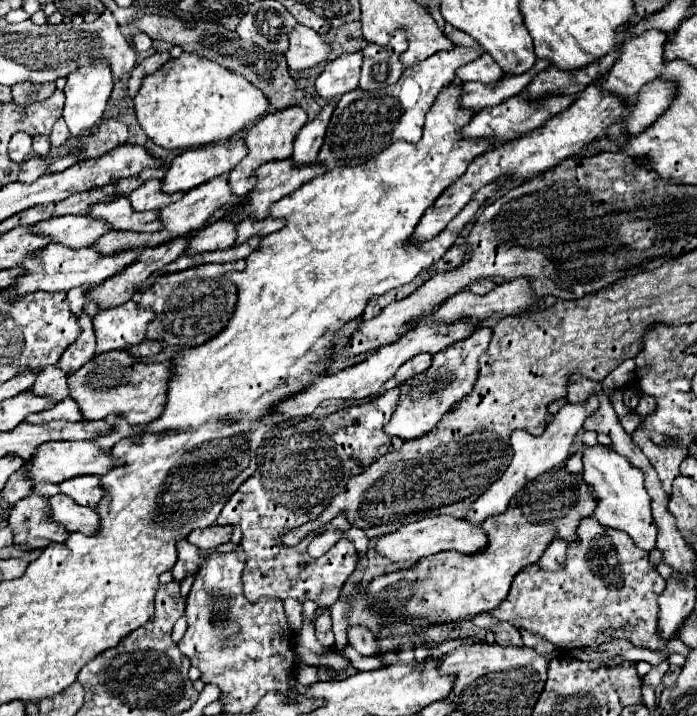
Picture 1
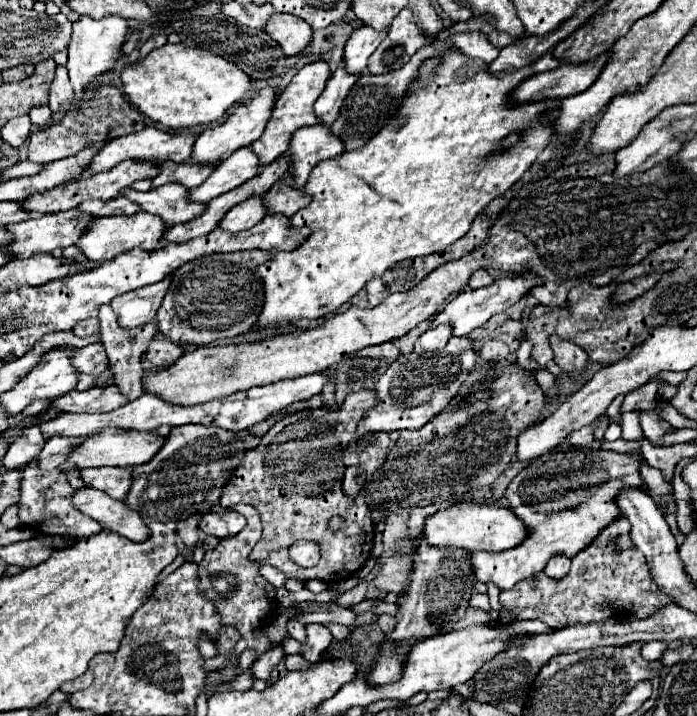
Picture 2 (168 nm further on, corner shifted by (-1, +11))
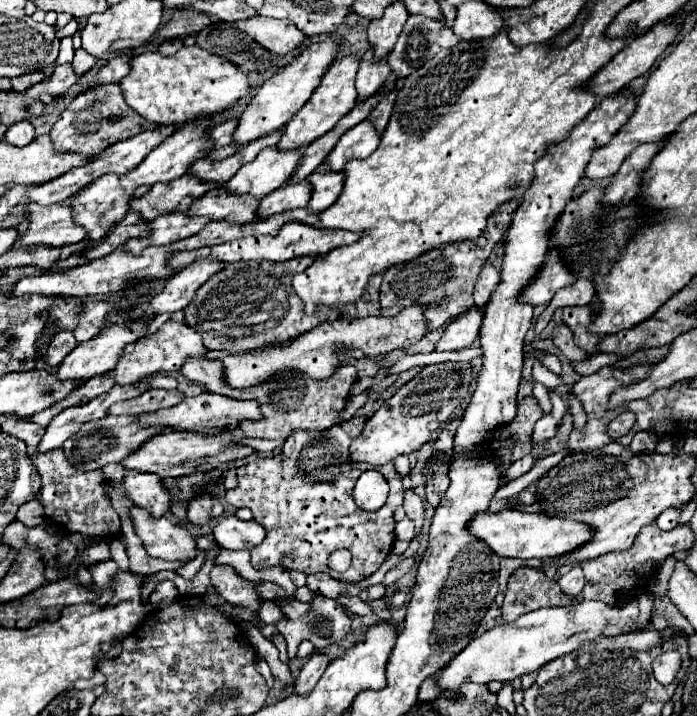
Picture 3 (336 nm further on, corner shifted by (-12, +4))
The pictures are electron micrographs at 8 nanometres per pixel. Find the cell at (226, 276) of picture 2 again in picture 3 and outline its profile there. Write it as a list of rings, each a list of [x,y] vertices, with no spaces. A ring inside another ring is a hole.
[[[304,256],[296,260],[286,262],[236,262],[228,264],[224,270],[210,276],[206,284],[202,284],[196,290],[194,300],[184,308],[184,322],[202,334],[204,346],[208,350],[234,350],[234,340],[246,338],[246,336],[258,336],[262,344],[284,344],[292,338],[298,338],[300,334],[316,328],[322,322],[336,320],[338,316],[350,316],[350,318],[362,318],[362,316],[380,316],[380,286],[383,274],[376,274],[370,278],[364,296],[356,304],[346,304],[344,308],[324,308],[324,312],[316,312],[316,316],[304,316],[304,306],[300,304],[300,298],[296,292],[292,292],[290,278],[298,272],[302,272],[308,264],[312,264],[314,258]]]

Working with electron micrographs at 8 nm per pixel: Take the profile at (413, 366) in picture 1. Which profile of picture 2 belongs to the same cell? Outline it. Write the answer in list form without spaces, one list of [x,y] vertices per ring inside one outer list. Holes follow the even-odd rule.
[[[439,325],[439,327],[427,329],[427,331],[415,341],[415,353],[425,353],[425,351],[443,349],[451,337],[453,337],[453,329],[449,329],[449,325]]]

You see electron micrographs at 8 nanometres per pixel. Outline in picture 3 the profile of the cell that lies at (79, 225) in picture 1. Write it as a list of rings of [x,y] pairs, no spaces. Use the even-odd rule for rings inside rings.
[[[182,176],[168,184],[156,184],[144,198],[132,198],[130,210],[140,212],[142,220],[154,220],[168,212],[186,212],[194,198],[200,198],[214,184],[200,184],[200,180]]]

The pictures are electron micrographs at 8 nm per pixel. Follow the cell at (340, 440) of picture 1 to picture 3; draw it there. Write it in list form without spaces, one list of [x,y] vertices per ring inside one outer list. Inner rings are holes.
[[[256,458],[248,462],[246,466],[238,468],[238,486],[234,490],[226,492],[226,502],[234,508],[250,508],[254,514],[254,520],[266,528],[266,538],[262,544],[252,548],[252,566],[256,570],[264,568],[284,568],[284,570],[298,570],[304,574],[316,574],[316,572],[326,572],[338,580],[346,582],[358,582],[370,574],[374,574],[380,564],[386,560],[386,556],[392,550],[394,542],[394,510],[402,506],[402,478],[394,468],[394,462],[384,464],[378,472],[388,480],[390,484],[390,494],[386,504],[376,510],[376,512],[364,512],[358,510],[358,506],[352,500],[352,488],[358,480],[358,476],[366,470],[368,464],[364,462],[342,462],[342,464],[330,464],[324,468],[308,470],[308,472],[296,472],[294,476],[286,478],[286,468],[280,466],[280,458]],[[338,548],[348,548],[352,552],[352,566],[344,574],[336,574],[328,568],[328,556],[338,550]]]

